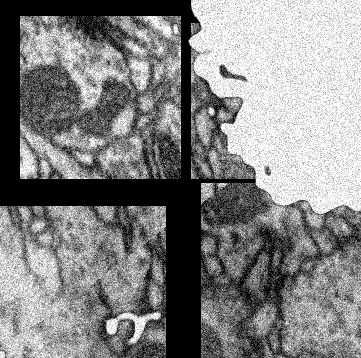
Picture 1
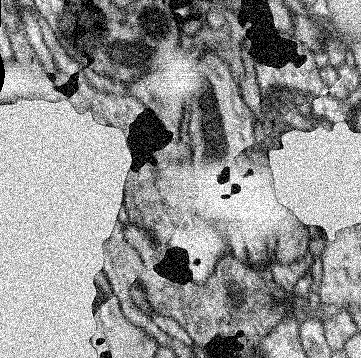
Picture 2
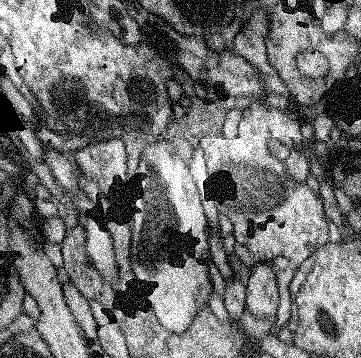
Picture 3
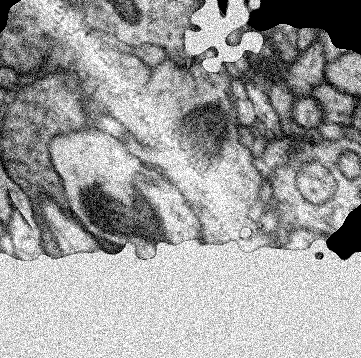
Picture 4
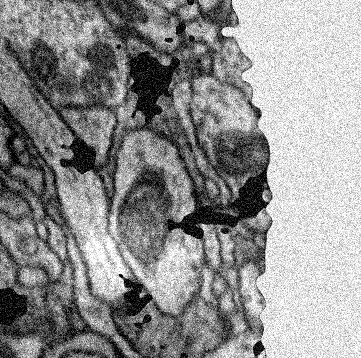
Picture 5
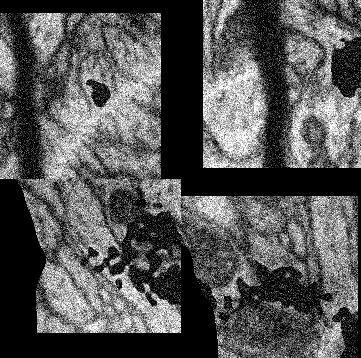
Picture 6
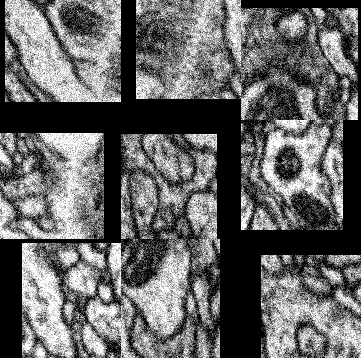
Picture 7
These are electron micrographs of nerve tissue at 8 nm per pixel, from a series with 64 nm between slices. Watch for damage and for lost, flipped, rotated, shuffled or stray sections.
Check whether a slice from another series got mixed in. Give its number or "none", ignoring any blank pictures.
none

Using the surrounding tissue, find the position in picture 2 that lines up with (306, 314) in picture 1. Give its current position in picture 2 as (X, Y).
(345, 260)

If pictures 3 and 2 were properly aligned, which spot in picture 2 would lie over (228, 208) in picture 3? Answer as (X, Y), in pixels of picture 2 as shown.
(252, 162)

